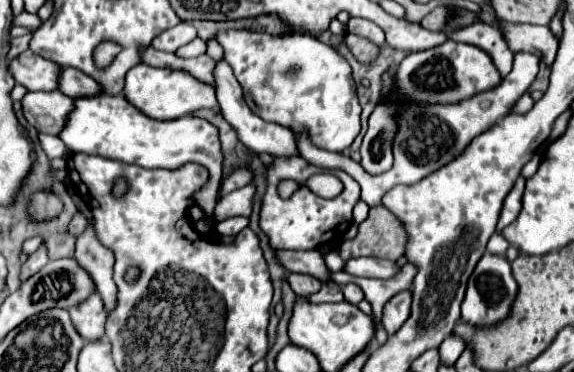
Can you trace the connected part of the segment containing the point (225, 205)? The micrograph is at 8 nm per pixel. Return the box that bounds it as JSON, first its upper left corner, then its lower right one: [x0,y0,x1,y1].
[214,184,254,222]

